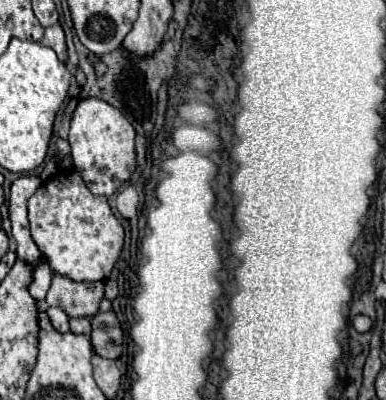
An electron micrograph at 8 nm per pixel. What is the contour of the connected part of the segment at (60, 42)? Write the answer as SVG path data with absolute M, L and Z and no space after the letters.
M55 23L55 25L51 25L51 27L47 27L47 29L45 29L45 35L43 35L41 43L43 43L43 45L47 45L47 47L51 47L51 49L57 53L59 61L67 61L65 35L63 35L63 29L61 29L61 25L59 25L59 23Z

